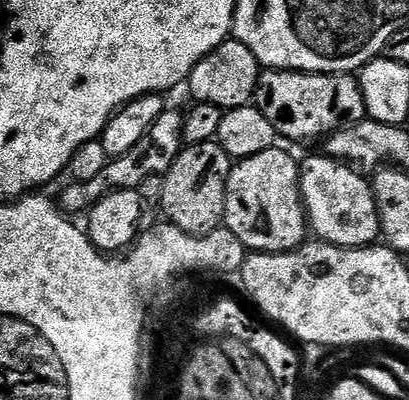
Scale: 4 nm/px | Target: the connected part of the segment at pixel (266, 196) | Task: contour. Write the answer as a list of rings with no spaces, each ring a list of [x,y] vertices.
[[[281,146],[264,150],[264,154],[252,154],[252,158],[237,161],[230,169],[226,183],[226,205],[224,206],[224,226],[251,253],[290,252],[301,248],[308,240],[308,221],[302,206],[302,196],[298,190],[299,161],[293,160]]]

